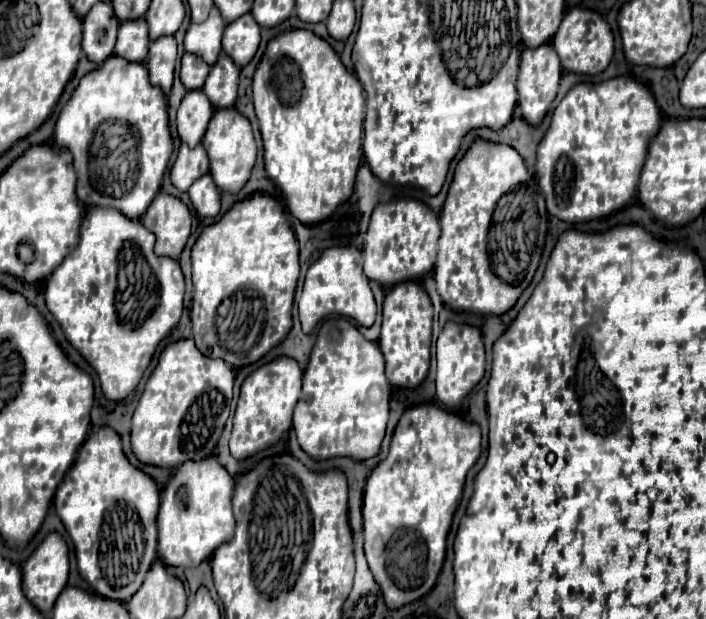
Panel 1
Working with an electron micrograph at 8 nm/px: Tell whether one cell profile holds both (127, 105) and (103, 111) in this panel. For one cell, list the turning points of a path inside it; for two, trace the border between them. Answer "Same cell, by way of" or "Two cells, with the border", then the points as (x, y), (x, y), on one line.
Same cell, by way of (115, 110)

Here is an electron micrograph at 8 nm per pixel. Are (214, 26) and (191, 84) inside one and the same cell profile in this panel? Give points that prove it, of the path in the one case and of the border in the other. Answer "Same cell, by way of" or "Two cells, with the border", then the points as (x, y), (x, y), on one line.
Two cells, with the border (186, 52), (191, 52), (195, 55), (200, 55), (201, 59), (204, 59), (204, 62), (206, 64), (209, 64), (210, 67)

